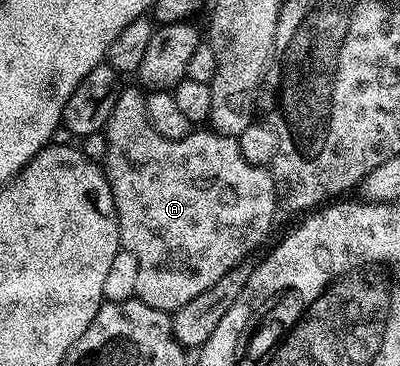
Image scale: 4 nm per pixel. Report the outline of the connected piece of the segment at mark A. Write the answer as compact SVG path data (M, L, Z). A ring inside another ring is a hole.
M120 88L117 95L117 103L113 103L113 111L109 115L105 132L107 135L107 160L105 162L105 172L107 182L113 195L113 203L117 211L119 220L119 244L122 248L128 249L133 255L137 255L137 291L135 297L144 301L149 307L162 309L164 313L170 315L176 309L185 307L189 299L197 299L201 291L213 287L225 274L236 272L240 268L239 264L266 239L271 233L271 224L275 221L275 205L277 209L277 198L275 196L275 184L271 178L270 168L254 165L241 155L241 147L234 137L226 137L223 133L216 133L210 128L203 127L198 131L192 131L185 135L185 139L165 139L149 123L147 118L147 102L142 88L135 89Z

